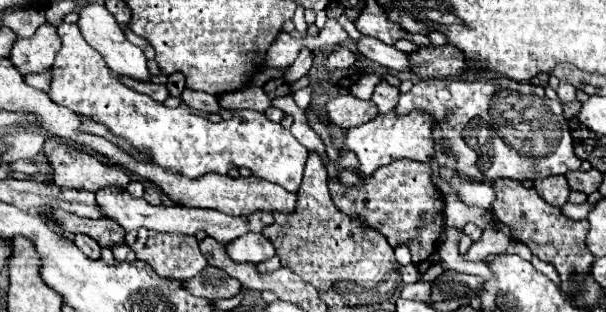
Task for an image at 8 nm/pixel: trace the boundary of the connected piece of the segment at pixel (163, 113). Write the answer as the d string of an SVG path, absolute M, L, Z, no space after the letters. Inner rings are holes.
M59 24L57 34L61 36L63 46L51 68L53 82L49 90L55 104L103 122L113 134L129 140L155 164L191 180L207 172L229 174L231 168L249 168L257 178L279 184L291 192L299 190L309 150L281 124L267 120L265 114L255 110L235 110L231 120L213 124L189 108L165 108L153 98L123 86L117 76L111 74L97 50L85 42L75 24Z

